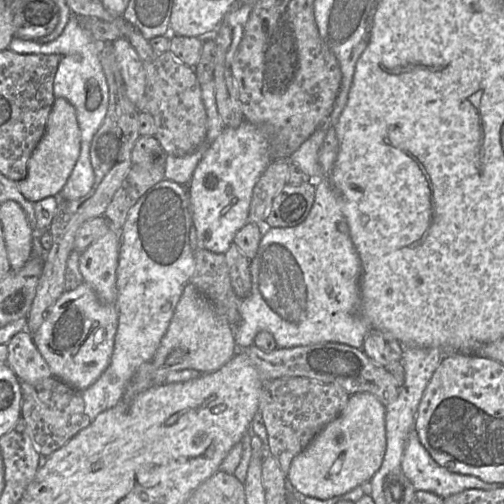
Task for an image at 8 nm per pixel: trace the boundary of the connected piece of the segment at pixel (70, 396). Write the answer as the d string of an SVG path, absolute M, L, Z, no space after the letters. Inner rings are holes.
M50 376L36 383L20 381L22 402L21 418L35 450L48 457L64 446L79 431L87 427L91 420L84 410L81 392L63 381Z

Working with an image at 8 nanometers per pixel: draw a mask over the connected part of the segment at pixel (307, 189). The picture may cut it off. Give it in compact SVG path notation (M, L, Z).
M287 183L273 199L265 222L272 227L294 227L308 216L315 200L316 186Z

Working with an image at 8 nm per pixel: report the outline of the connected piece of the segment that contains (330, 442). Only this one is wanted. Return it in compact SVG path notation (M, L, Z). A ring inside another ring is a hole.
M372 393L351 395L340 415L293 459L287 485L303 496L326 500L370 481L381 467L386 451L386 409Z

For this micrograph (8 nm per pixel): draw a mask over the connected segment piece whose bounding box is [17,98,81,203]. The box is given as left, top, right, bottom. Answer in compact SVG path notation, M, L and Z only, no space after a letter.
M56 98L49 114L45 132L34 149L27 164L26 176L19 180L18 189L25 199L31 203L40 201L46 197L57 196L66 184L80 154L81 132L74 106L65 98Z

